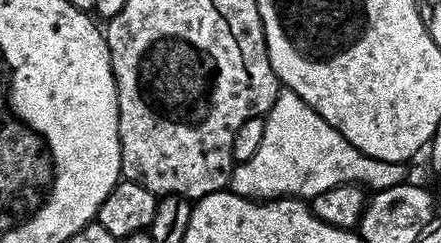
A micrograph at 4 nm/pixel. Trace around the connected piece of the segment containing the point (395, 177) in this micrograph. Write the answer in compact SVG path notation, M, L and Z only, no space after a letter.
M284 89L265 115L265 136L253 160L240 162L232 169L229 189L242 198L270 200L297 198L310 200L337 184L356 183L368 191L384 190L401 184L408 177L408 167L401 162L377 160L365 156L337 128L333 128L301 96Z

